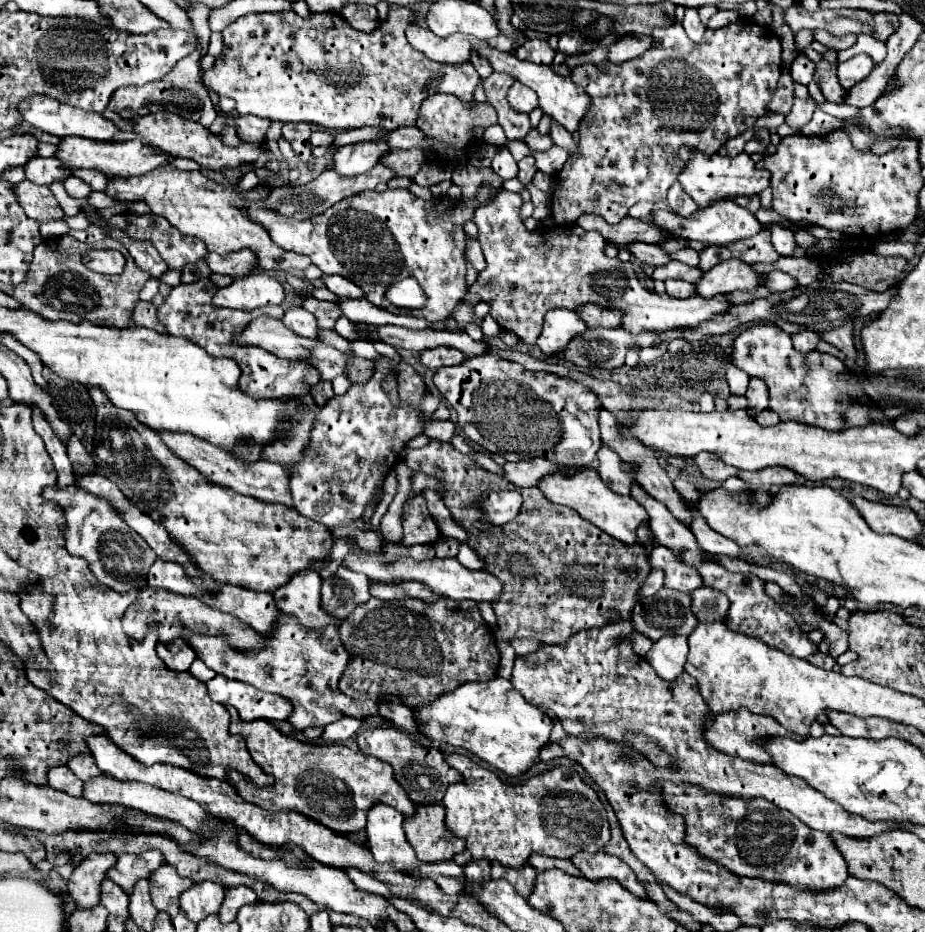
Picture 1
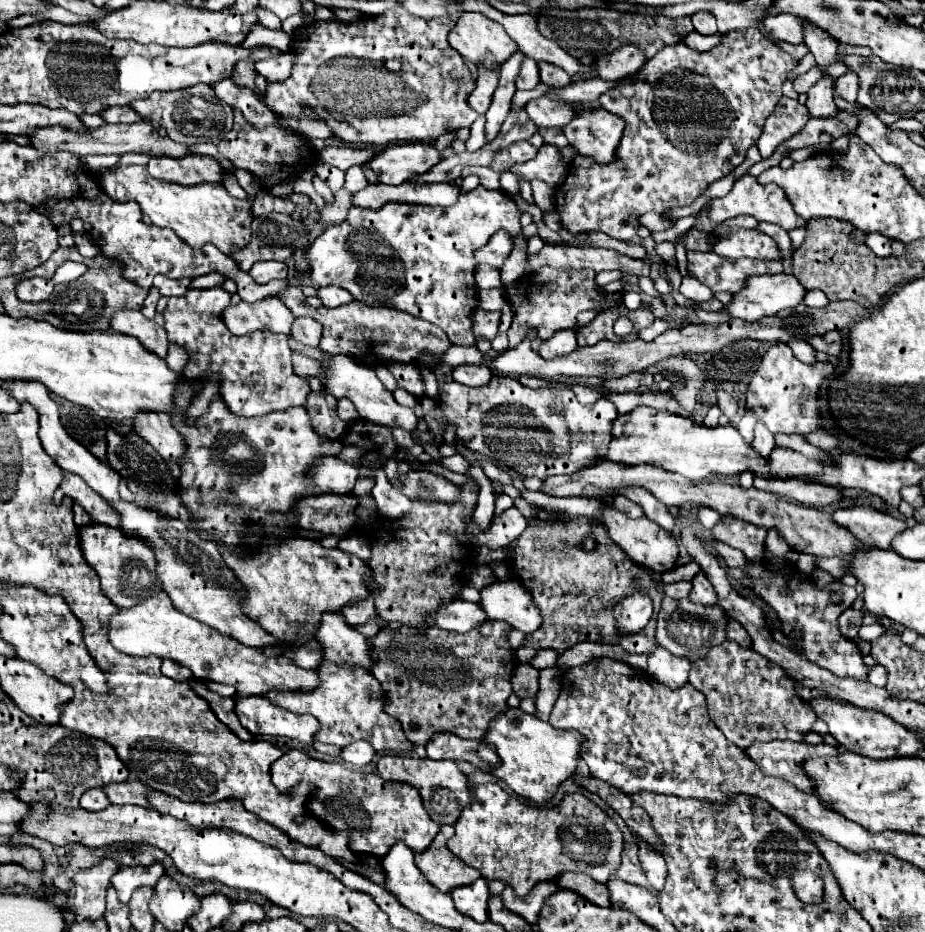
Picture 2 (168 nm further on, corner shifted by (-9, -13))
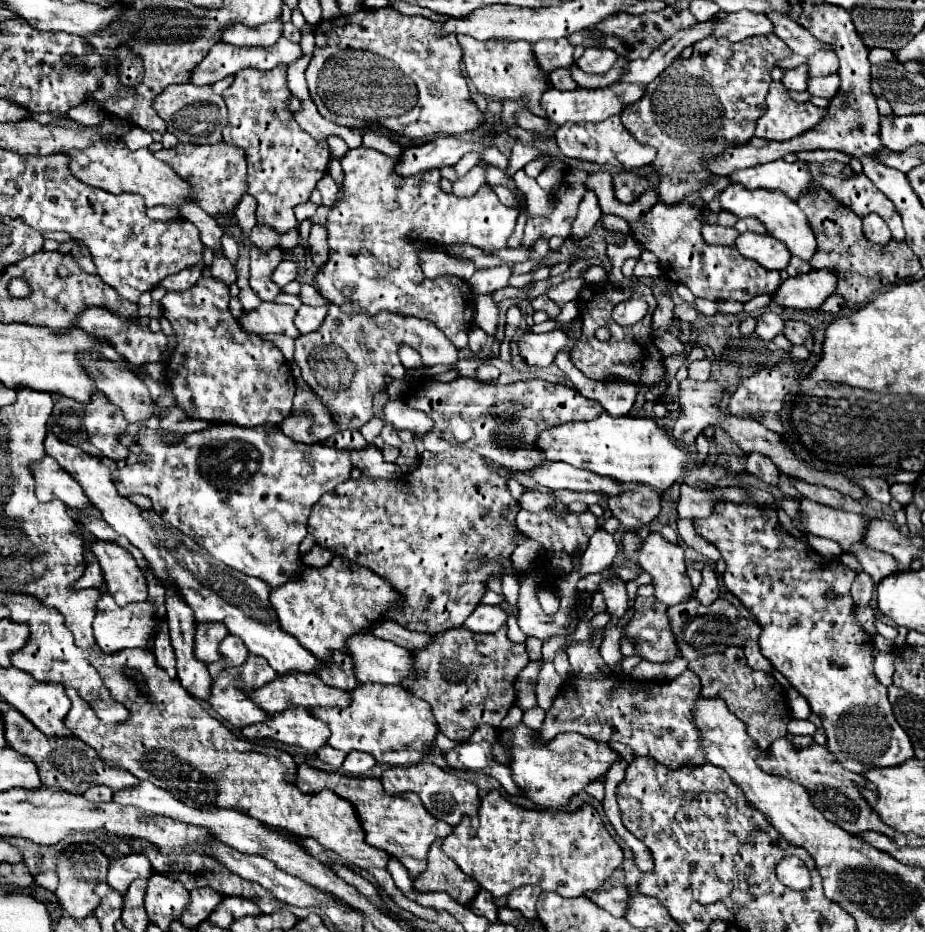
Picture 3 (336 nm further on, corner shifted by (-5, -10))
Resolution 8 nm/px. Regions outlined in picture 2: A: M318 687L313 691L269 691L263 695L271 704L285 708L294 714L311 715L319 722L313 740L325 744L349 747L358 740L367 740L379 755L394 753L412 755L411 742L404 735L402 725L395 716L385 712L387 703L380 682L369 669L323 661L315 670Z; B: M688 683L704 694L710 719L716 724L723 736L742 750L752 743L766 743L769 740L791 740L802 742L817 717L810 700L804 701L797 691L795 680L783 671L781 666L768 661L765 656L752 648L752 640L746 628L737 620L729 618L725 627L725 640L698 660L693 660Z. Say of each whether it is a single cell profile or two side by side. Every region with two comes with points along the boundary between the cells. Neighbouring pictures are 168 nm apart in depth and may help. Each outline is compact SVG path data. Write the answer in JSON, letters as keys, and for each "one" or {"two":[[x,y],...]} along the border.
{"A":"one","B":{"two":[[725,639],[733,639],[740,645],[751,647]]}}

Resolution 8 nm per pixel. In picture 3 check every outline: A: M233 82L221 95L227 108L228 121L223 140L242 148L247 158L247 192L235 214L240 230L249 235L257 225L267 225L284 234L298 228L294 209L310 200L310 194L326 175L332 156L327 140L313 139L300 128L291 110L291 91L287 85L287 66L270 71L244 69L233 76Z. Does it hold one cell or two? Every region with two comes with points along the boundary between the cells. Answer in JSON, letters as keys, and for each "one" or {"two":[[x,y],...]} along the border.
{"A":{"two":[[246,192],[256,202],[254,212],[257,223]]}}

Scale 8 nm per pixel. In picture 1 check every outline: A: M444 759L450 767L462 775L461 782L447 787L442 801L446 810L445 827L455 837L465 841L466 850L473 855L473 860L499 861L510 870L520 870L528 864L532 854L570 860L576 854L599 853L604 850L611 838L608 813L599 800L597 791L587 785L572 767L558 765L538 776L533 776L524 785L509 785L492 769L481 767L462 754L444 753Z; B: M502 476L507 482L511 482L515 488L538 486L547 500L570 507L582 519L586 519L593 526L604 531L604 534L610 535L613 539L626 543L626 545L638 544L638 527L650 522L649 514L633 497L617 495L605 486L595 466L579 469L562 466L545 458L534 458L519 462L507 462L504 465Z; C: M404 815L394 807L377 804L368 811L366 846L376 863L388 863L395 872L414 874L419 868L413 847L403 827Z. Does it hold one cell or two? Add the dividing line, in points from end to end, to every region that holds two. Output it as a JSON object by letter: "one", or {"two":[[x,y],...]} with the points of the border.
{"A":"one","B":{"two":[[579,469],[577,473],[570,476],[556,473],[544,477],[538,483],[538,486]]},"C":"one"}

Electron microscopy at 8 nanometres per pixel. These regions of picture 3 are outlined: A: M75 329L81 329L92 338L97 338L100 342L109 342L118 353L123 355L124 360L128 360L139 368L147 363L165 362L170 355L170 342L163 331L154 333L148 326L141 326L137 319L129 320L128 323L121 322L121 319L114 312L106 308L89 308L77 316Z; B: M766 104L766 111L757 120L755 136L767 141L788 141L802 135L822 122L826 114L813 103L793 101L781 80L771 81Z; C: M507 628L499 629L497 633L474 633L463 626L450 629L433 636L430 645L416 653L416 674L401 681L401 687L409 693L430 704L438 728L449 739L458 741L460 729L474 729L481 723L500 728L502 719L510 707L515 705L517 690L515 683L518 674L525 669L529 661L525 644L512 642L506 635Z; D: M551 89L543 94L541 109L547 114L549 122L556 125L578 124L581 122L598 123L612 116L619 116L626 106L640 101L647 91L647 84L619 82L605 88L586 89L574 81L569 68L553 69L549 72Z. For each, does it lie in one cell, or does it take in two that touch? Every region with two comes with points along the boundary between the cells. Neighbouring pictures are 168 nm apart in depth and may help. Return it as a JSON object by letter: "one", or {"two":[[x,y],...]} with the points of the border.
{"A":"one","B":"one","C":"one","D":{"two":[[551,87],[559,89],[579,87]]}}

